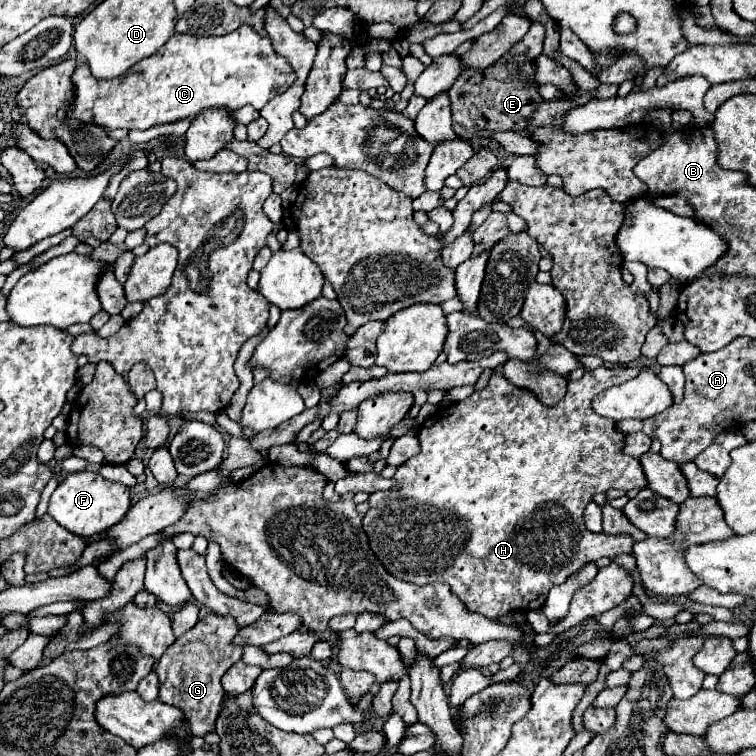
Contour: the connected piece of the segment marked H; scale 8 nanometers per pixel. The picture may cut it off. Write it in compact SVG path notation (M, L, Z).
M598 367L594 371L586 371L582 379L578 381L570 381L568 383L568 391L566 397L560 399L554 407L544 407L530 391L526 389L518 389L512 383L508 383L500 373L494 373L488 381L488 387L482 391L474 391L468 399L458 401L454 405L450 405L446 409L446 413L432 423L430 427L424 425L418 431L418 439L420 439L420 447L422 451L414 457L410 457L406 463L402 463L396 473L394 473L394 481L396 485L388 491L378 491L372 493L368 497L370 509L362 519L362 527L368 535L368 543L370 549L374 551L374 555L378 557L378 561L386 567L388 573L392 573L396 579L414 583L414 585L428 585L434 581L446 581L450 587L456 587L456 595L462 599L462 603L476 613L482 613L484 617L498 617L498 615L506 615L510 611L530 611L530 609L540 609L546 603L548 591L554 585L562 585L572 573L576 573L584 563L590 561L598 561L600 557L616 557L620 553L632 553L632 545L634 539L630 535L606 535L606 533L592 533L584 527L584 507L592 501L592 495L598 491L608 491L612 487L626 487L626 489L640 489L646 487L646 479L640 467L638 459L630 459L628 455L622 453L624 447L624 435L616 429L616 423L610 419L604 419L596 413L592 413L592 399L594 395L598 395L600 391L612 387L612 385L620 385L632 377L636 377L640 373L638 367L626 367L626 369L606 369L606 367Z

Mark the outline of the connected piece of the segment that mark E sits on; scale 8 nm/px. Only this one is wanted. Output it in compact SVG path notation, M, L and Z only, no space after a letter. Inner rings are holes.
M502 55L486 69L466 69L450 87L452 129L460 139L478 139L482 131L522 131L530 123L536 109L544 103L540 85L536 85L534 59L526 55Z

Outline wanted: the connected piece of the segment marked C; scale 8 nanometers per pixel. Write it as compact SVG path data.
M248 25L222 37L174 33L156 55L142 59L136 71L112 81L98 81L92 77L88 65L80 65L72 75L74 101L68 109L58 109L58 119L76 119L104 129L144 131L186 119L206 107L228 107L236 111L244 105L254 105L254 109L260 111L272 97L288 89L294 79L288 61L274 53L272 41L260 37Z

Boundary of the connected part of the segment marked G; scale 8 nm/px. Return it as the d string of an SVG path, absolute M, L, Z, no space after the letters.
M206 613L188 633L176 639L160 657L154 673L160 679L160 701L176 705L184 711L190 723L190 733L204 737L214 729L214 721L220 713L220 703L224 689L220 685L222 675L242 657L242 647L232 645L238 625L232 617L220 617L216 613Z

